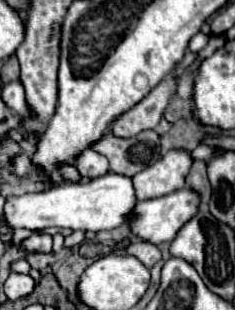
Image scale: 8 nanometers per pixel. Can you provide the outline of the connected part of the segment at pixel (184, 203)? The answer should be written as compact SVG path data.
M180 189L158 199L136 201L128 225L132 235L160 245L176 237L176 231L198 211L198 205L200 197L190 189Z

